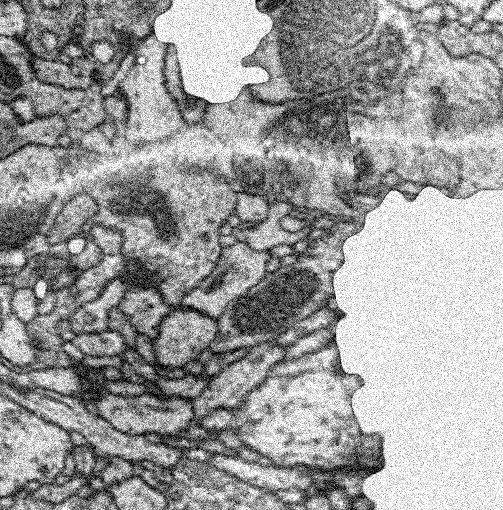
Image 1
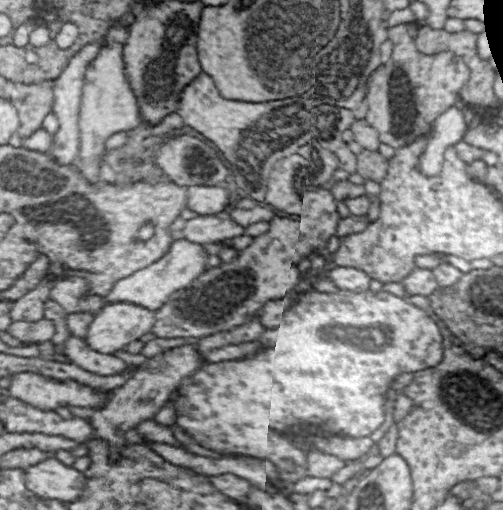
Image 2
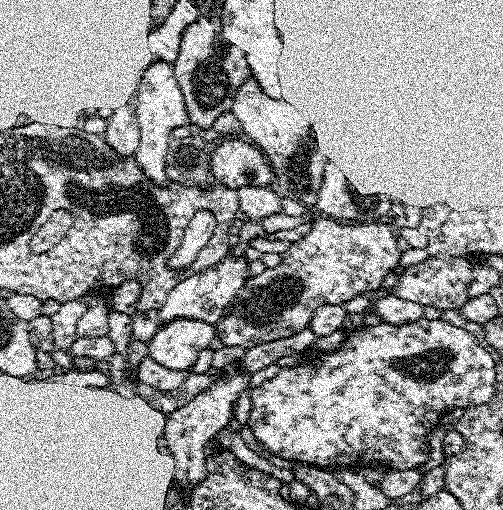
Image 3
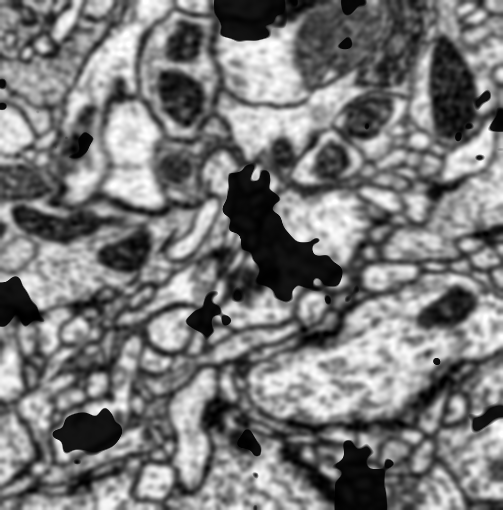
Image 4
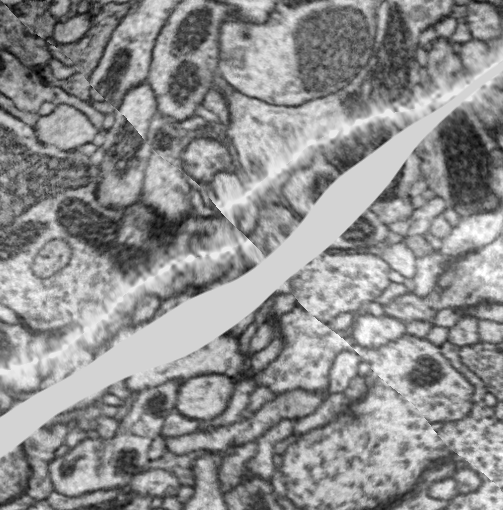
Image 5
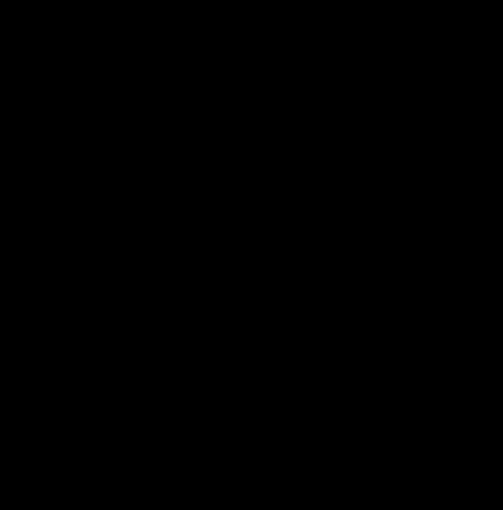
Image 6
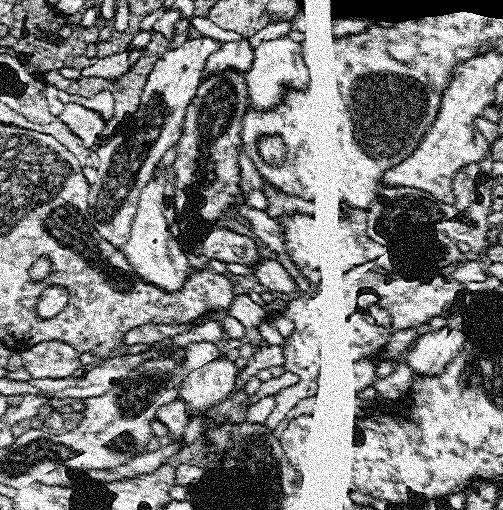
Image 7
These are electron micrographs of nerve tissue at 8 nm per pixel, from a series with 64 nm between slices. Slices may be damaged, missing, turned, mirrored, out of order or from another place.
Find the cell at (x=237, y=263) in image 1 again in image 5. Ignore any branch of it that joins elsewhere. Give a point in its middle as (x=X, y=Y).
(x=217, y=355)

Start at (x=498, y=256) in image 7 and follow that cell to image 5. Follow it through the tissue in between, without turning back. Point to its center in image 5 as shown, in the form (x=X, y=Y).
(x=421, y=248)

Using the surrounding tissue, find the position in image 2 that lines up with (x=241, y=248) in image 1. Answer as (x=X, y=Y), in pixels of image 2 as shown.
(x=188, y=240)

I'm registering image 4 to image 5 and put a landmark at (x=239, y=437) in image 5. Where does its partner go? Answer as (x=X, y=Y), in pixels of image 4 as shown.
(x=205, y=369)

